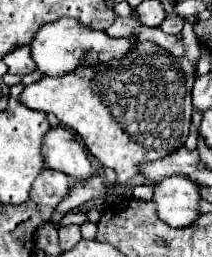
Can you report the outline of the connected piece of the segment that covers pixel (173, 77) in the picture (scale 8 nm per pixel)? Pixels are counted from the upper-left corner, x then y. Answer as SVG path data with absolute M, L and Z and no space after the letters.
M154 42L136 46L116 64L76 68L64 76L42 76L24 88L20 102L38 112L54 114L84 140L92 156L116 170L118 184L138 174L138 164L160 160L184 146L190 130L190 92L194 76L188 76L180 60Z

